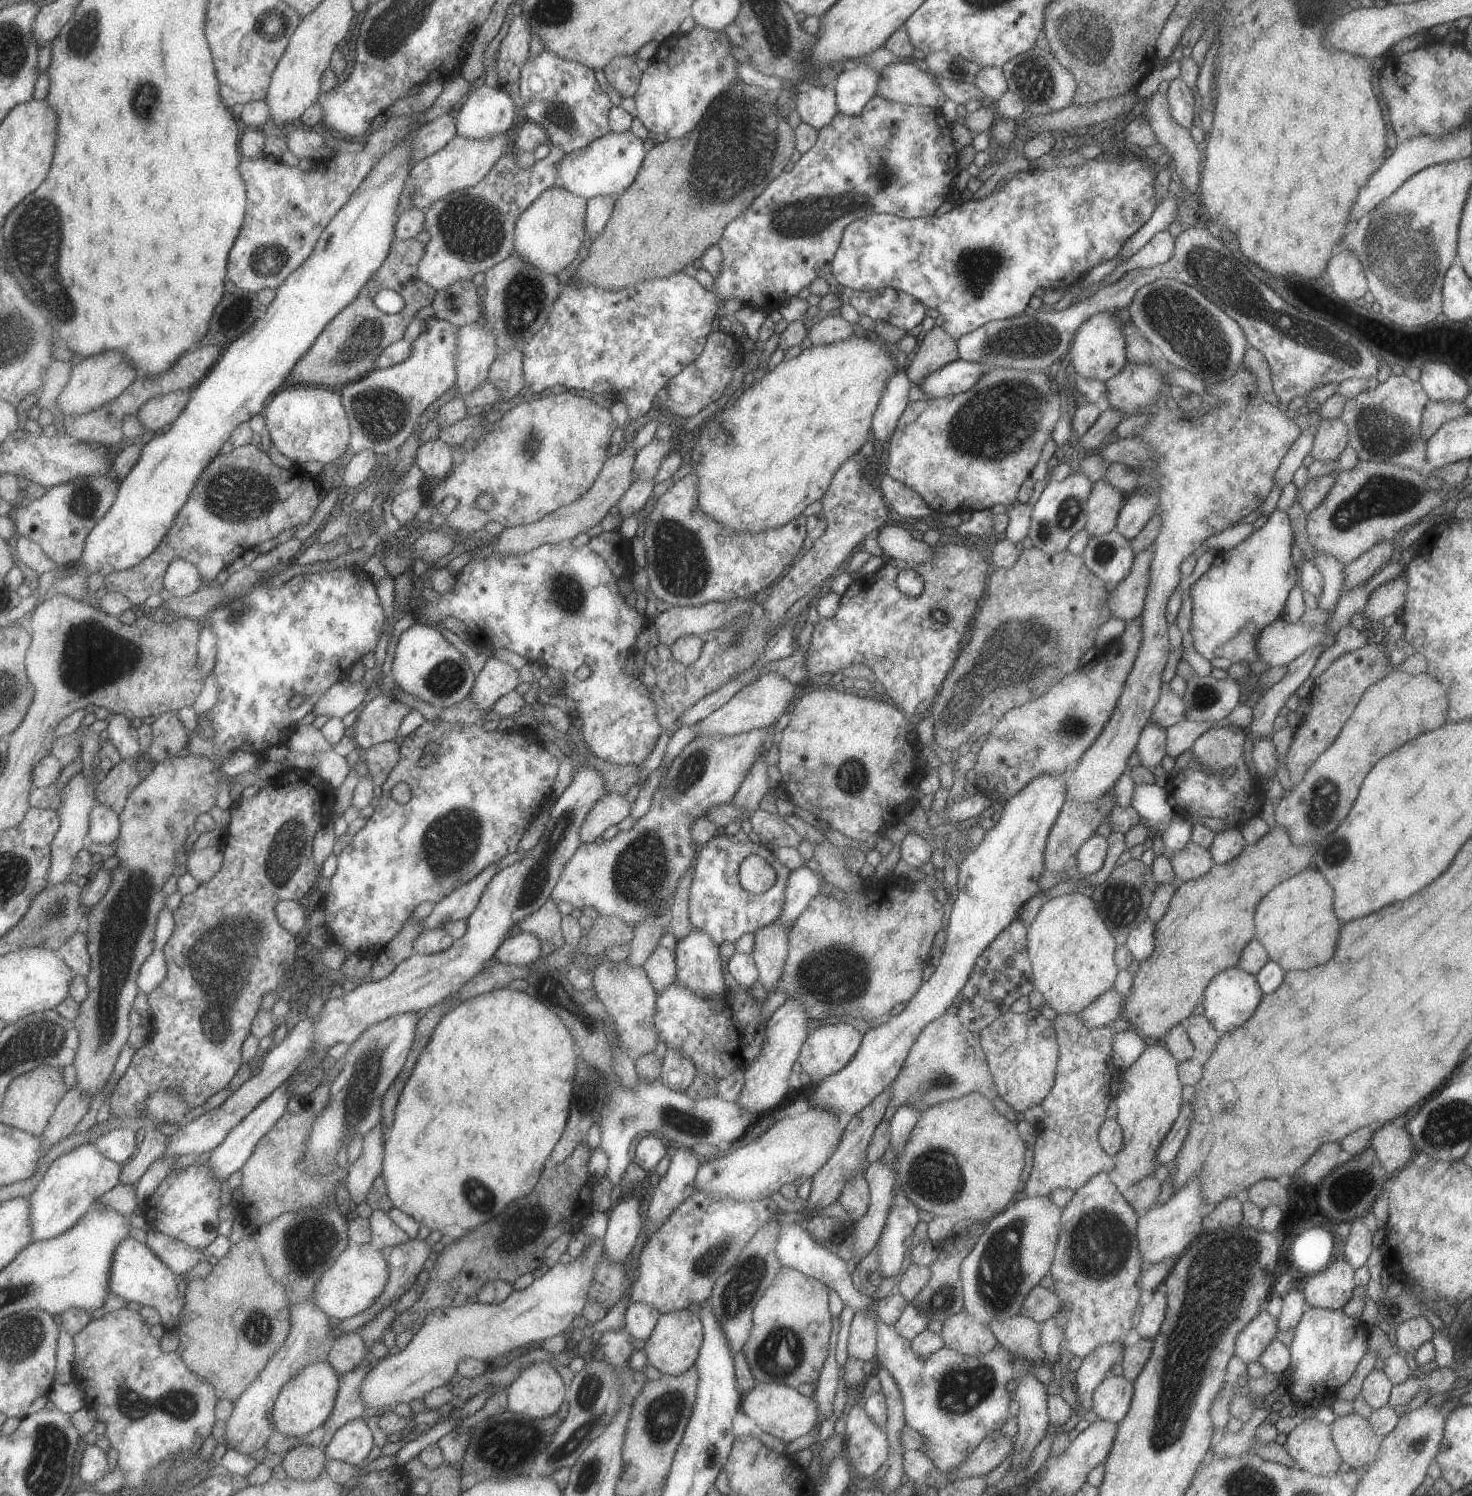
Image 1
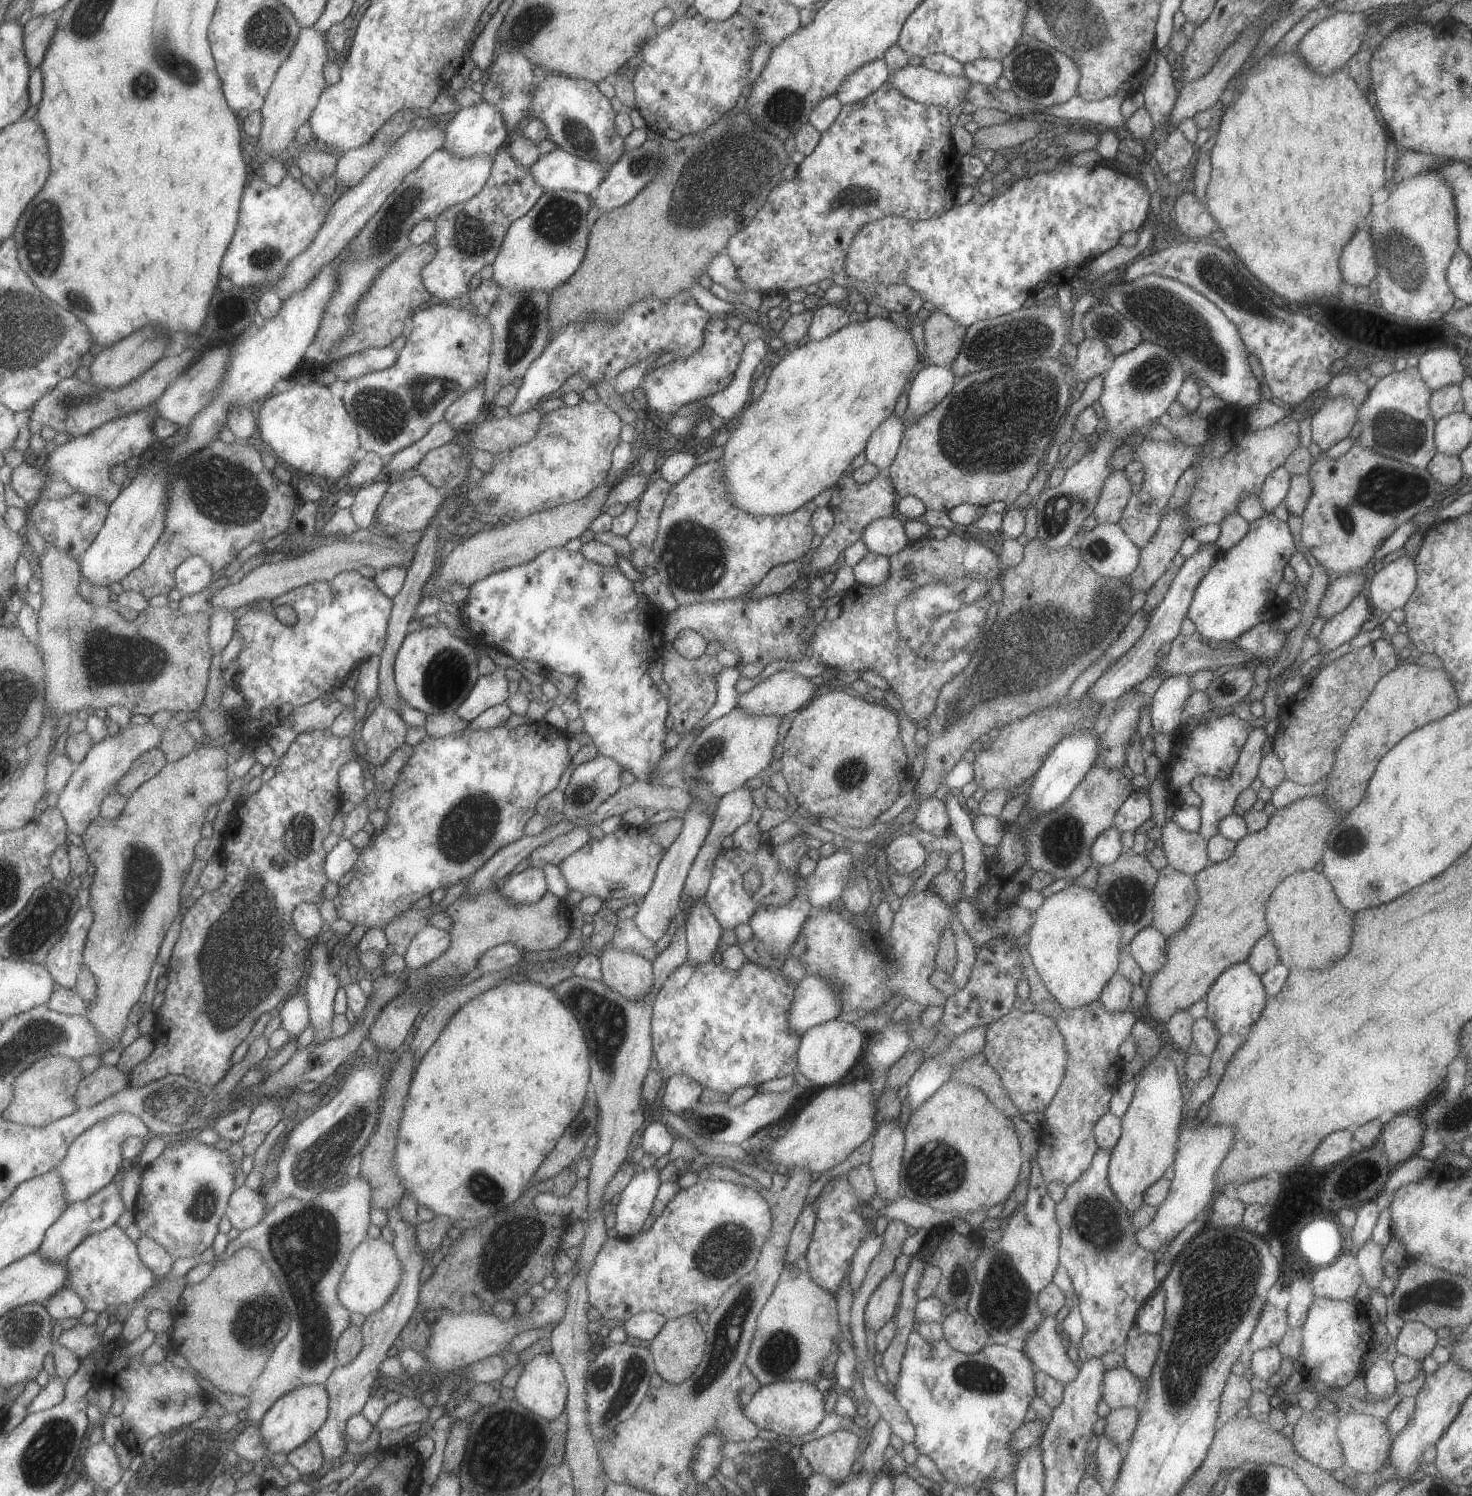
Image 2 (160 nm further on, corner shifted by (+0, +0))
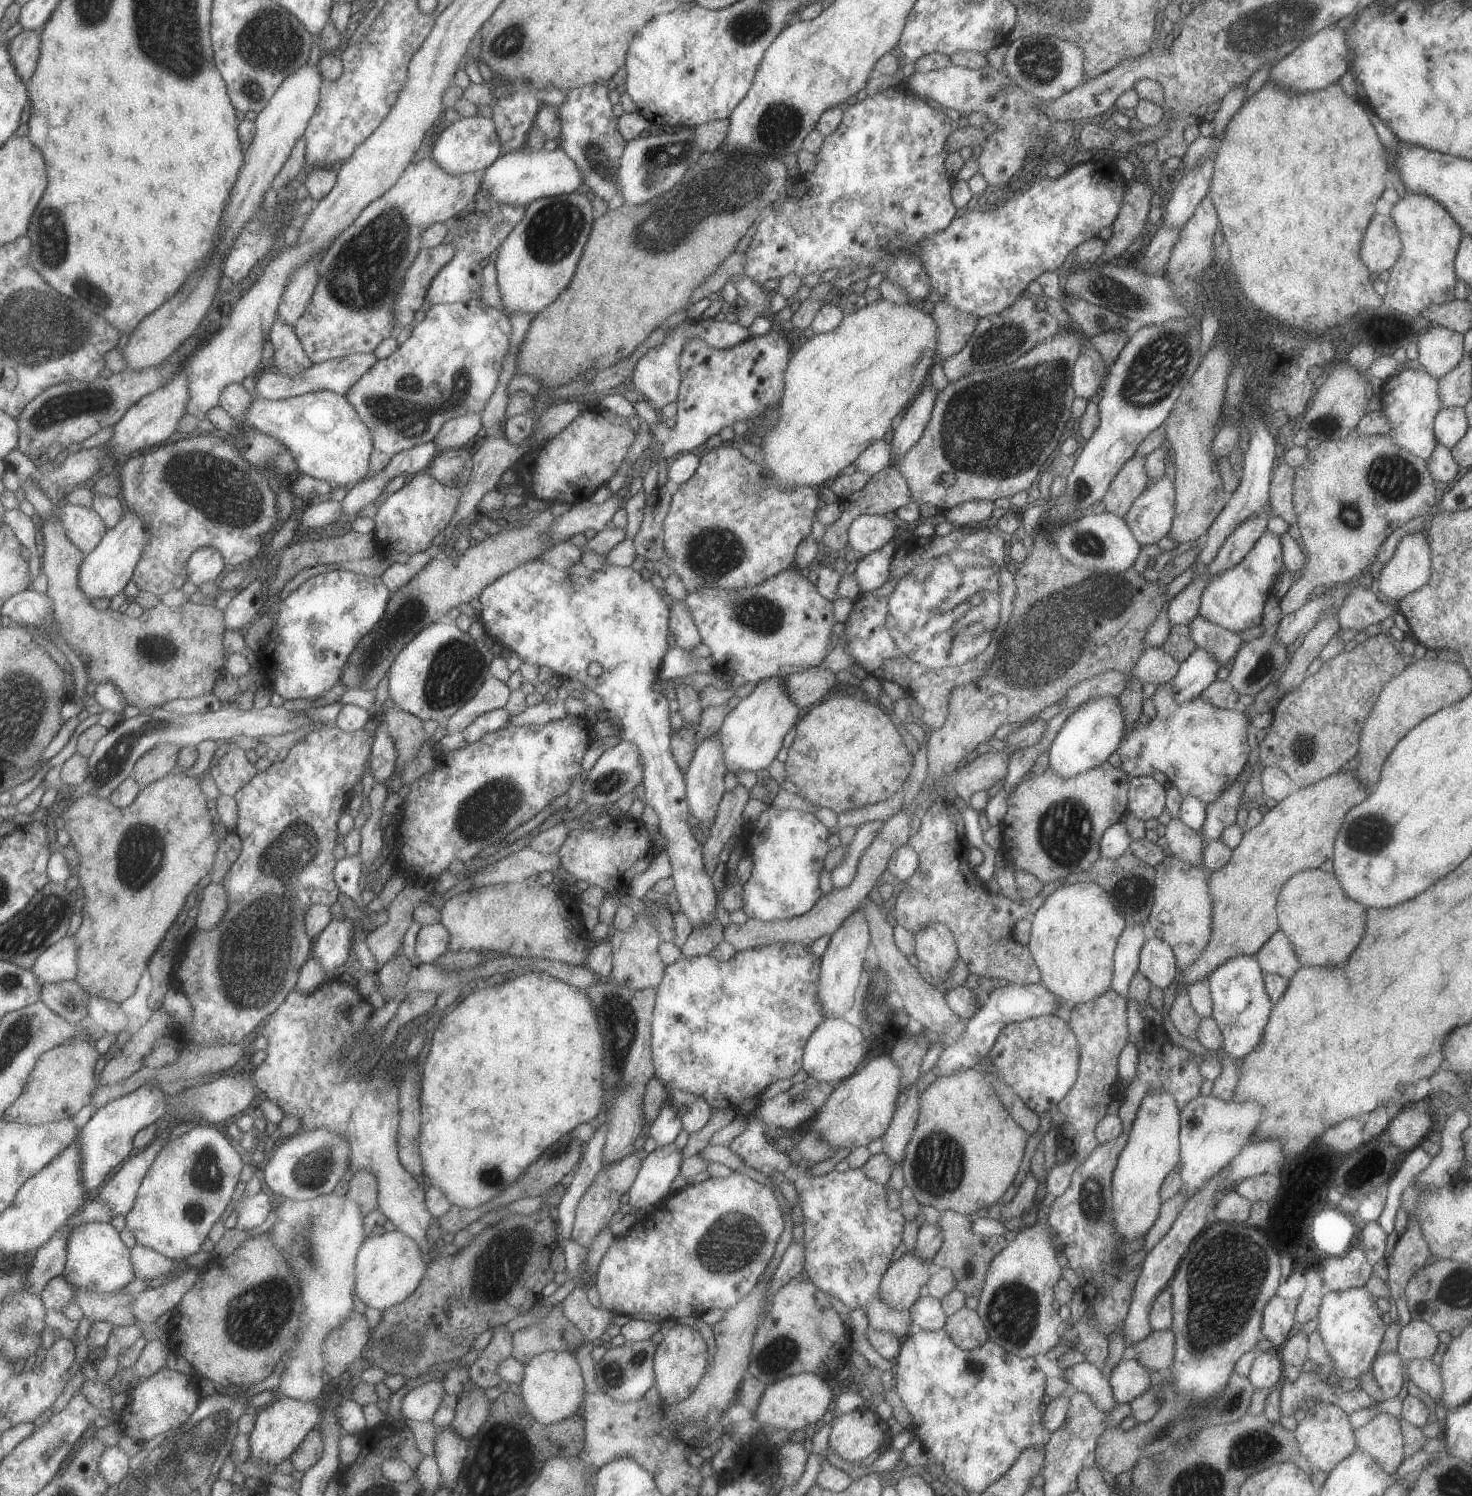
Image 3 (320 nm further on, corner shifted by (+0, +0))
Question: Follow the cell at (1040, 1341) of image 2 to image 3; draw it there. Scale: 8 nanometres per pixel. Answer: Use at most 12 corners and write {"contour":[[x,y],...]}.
{"contour":[[1084,1361],[1063,1372],[1072,1390],[1088,1394],[1108,1416],[1117,1406],[1108,1378]]}

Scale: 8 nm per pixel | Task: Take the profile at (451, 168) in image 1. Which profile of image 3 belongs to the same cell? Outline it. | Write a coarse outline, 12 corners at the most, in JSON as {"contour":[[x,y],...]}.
{"contour":[[412,164],[326,252],[295,327],[319,364],[394,338],[426,230],[486,171]]}

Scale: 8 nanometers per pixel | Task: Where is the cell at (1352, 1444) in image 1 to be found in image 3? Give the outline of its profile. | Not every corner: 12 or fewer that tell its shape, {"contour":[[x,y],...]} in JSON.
{"contour":[[1376,1414],[1356,1427],[1356,1449],[1386,1474],[1403,1464],[1400,1420]]}

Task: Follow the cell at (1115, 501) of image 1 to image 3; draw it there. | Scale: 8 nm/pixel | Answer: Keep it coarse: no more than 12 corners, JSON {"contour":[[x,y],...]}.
{"contour":[[1146,456],[1122,466],[1103,497],[1106,512],[1125,519],[1149,488]]}

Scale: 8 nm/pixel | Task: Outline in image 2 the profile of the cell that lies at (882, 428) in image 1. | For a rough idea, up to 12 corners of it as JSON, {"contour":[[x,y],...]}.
{"contour":[[892,412],[870,436],[866,459],[887,472],[905,426]]}

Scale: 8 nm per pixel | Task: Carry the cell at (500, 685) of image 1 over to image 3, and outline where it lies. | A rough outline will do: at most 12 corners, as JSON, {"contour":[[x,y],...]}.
{"contour":[[490,678],[478,696],[448,721],[463,732],[480,716],[507,708],[512,688]]}

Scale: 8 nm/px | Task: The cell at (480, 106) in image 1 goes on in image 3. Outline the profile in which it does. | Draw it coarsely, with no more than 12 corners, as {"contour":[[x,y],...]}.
{"contour":[[494,117],[460,118],[432,141],[448,172],[488,171],[502,157]]}

